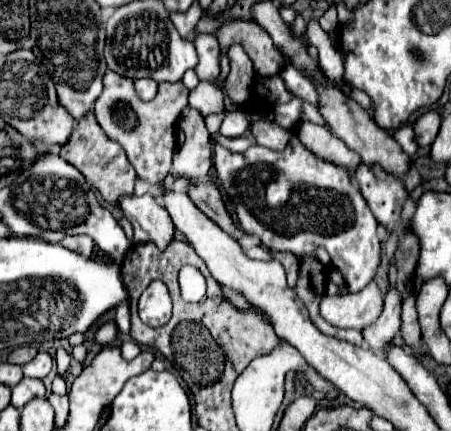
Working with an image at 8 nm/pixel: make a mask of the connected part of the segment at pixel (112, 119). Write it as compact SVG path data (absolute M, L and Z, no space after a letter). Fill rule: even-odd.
M107 72L103 76L103 92L95 102L95 116L99 126L109 138L125 148L137 176L153 186L161 184L169 174L171 156L175 150L175 128L183 108L187 106L187 98L189 90L183 86L183 82L163 82L159 84L159 94L153 102L141 102L133 90L133 80L121 78L115 72Z

